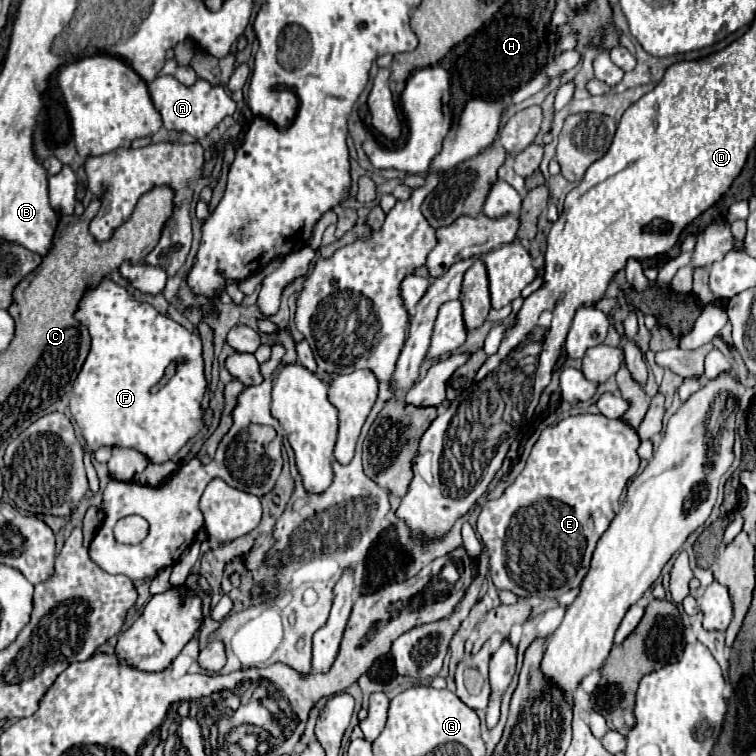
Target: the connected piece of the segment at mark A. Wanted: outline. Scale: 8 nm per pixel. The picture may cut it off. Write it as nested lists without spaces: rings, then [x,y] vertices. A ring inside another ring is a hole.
[[[157,76],[149,84],[149,94],[151,94],[151,100],[153,100],[155,108],[159,110],[163,126],[167,130],[189,132],[197,140],[205,138],[225,116],[231,116],[237,108],[221,84],[211,86],[207,80],[197,80],[193,86],[187,88],[173,76]]]

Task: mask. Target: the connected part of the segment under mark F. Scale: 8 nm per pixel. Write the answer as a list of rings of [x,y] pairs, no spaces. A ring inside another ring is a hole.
[[[103,278],[95,290],[89,290],[89,294],[85,294],[79,310],[75,312],[75,318],[91,334],[91,352],[75,380],[71,396],[71,414],[81,428],[87,446],[91,450],[97,450],[99,446],[123,446],[139,450],[149,458],[149,462],[167,462],[201,426],[201,398],[205,394],[207,382],[203,376],[199,336],[187,332],[181,324],[159,314],[151,304],[133,300],[125,288],[119,288],[109,278]],[[175,358],[187,358],[187,362],[177,368],[167,384],[159,386],[165,376],[165,368]]]

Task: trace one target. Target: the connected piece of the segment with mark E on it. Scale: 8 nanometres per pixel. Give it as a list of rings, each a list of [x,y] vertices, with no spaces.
[[[577,414],[577,416],[569,416],[569,418],[563,418],[559,420],[557,424],[553,426],[547,426],[543,428],[541,436],[537,438],[537,442],[533,444],[531,448],[531,454],[527,458],[527,464],[525,468],[521,470],[521,474],[515,478],[515,482],[503,492],[501,498],[497,500],[489,500],[485,506],[483,506],[483,512],[477,520],[477,532],[483,540],[483,544],[489,548],[489,556],[491,556],[491,580],[495,584],[497,590],[509,590],[521,598],[531,598],[531,596],[537,596],[537,598],[559,598],[561,594],[565,594],[567,590],[571,588],[579,588],[581,586],[581,580],[585,578],[587,570],[589,570],[589,564],[591,564],[591,556],[593,556],[593,550],[595,550],[595,544],[599,542],[599,538],[607,532],[611,520],[615,518],[617,510],[619,510],[619,498],[629,482],[629,478],[637,472],[639,468],[639,462],[641,458],[637,456],[637,448],[639,448],[639,436],[635,432],[633,426],[629,426],[625,420],[617,418],[617,420],[611,420],[611,418],[605,418],[603,414]]]

